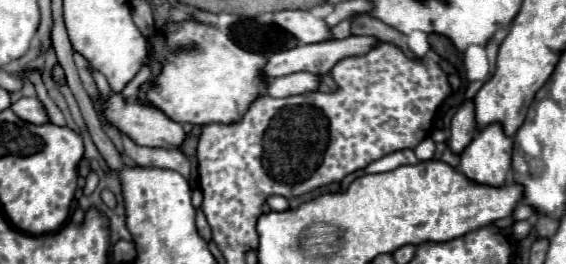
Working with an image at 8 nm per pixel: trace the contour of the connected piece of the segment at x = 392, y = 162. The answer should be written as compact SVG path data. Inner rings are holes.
M412 149L393 152L378 161L369 164L366 168L347 175L340 183L340 189L345 189L355 178L365 174L380 173L393 170L401 165L417 164L419 160Z

